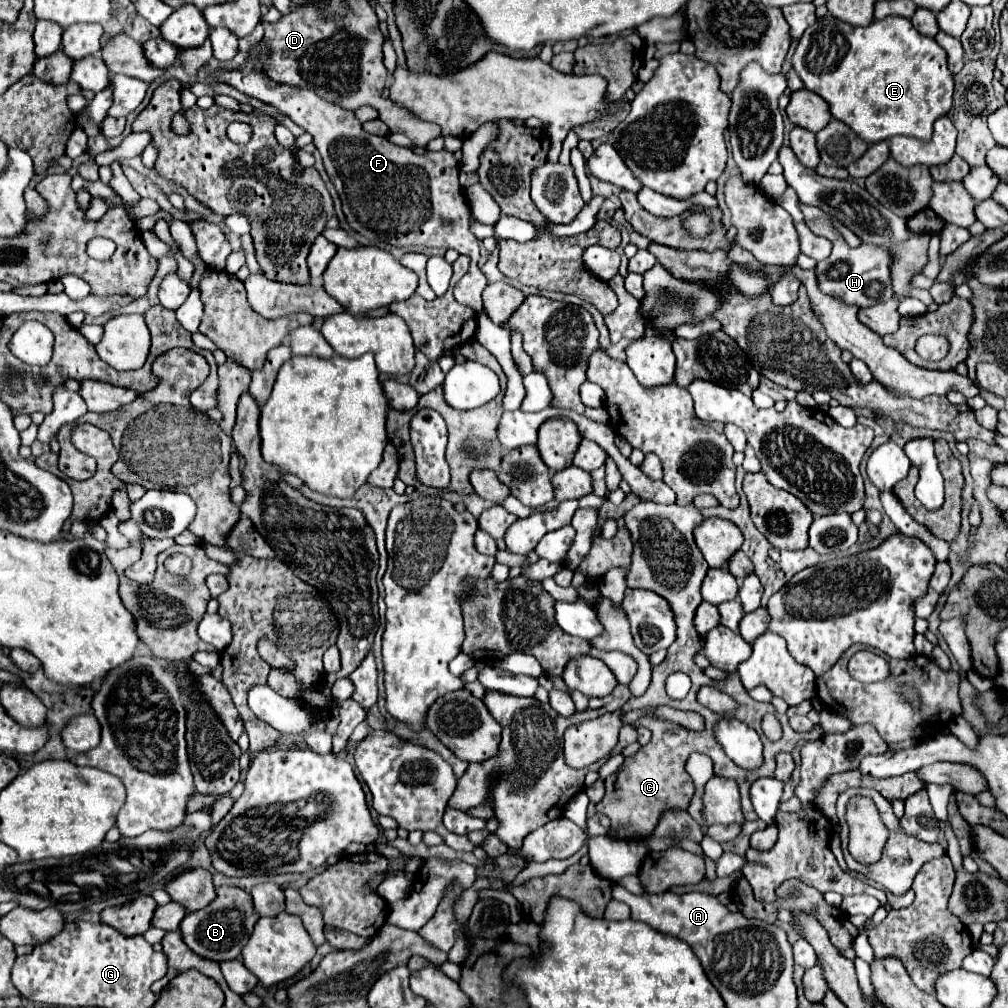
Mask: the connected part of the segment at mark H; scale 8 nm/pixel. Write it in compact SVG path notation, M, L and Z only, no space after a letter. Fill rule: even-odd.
M810 221L808 227L812 233L828 237L832 241L832 255L826 261L820 261L816 265L816 277L822 293L828 293L836 299L840 299L846 305L856 305L860 309L872 307L880 301L888 301L892 297L892 283L890 283L890 263L892 257L884 247L862 243L860 247L848 247L840 233L832 227L830 221Z

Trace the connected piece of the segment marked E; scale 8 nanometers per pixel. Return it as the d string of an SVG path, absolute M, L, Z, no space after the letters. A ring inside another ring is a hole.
M826 15L808 27L800 37L792 63L798 77L804 81L804 87L828 101L830 113L844 121L868 145L894 135L908 135L928 141L932 137L934 121L948 115L952 109L954 77L946 67L944 51L934 39L920 35L904 17L886 17L882 21L872 21L868 27L852 27L832 15Z

